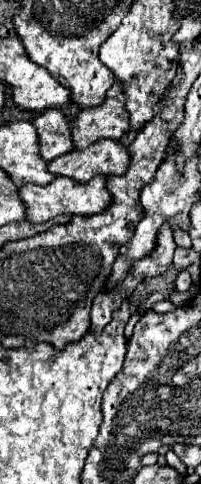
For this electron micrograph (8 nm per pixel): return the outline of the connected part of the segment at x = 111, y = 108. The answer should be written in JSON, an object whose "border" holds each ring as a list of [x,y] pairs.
{"border":[[[105,98],[103,104],[83,108],[73,120],[75,148],[87,148],[101,138],[121,140],[129,132],[129,112],[125,112],[125,98]]]}

